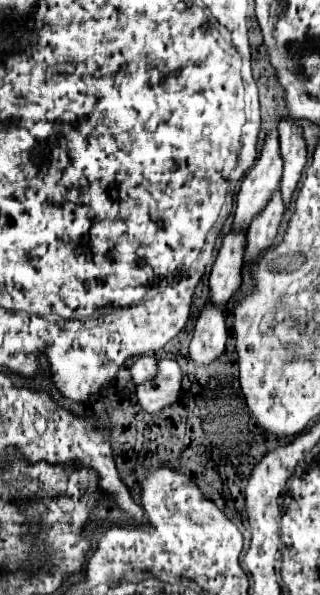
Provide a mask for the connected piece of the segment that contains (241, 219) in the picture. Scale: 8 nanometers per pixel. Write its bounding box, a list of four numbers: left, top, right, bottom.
[233,132,281,232]

